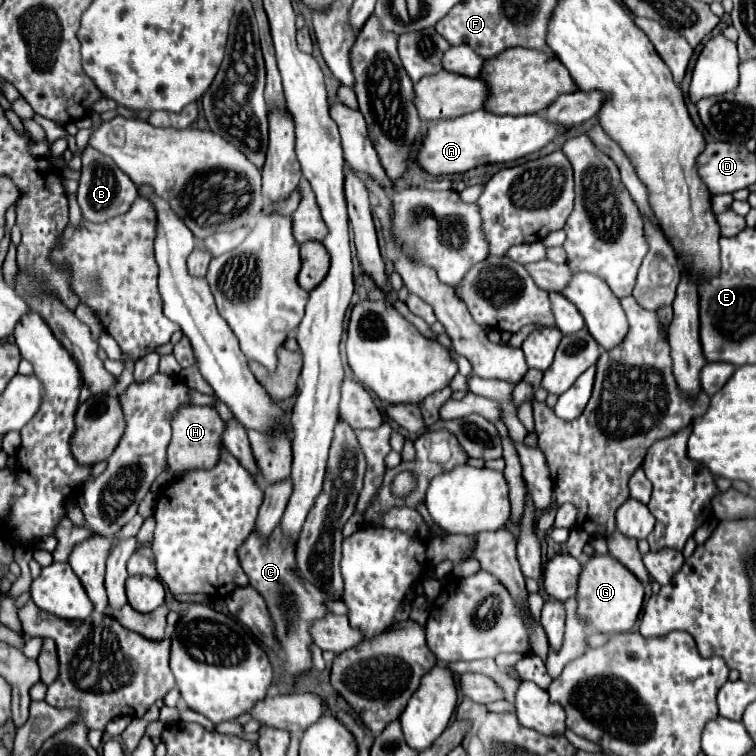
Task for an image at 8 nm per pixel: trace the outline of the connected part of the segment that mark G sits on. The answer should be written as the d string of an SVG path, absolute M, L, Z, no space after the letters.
M594 553L582 563L582 573L578 581L578 613L590 621L594 631L600 633L622 633L630 631L636 623L644 599L644 585L638 577L626 569L612 555Z

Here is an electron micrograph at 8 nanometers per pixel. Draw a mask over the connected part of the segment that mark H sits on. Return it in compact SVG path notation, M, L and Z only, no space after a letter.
M192 403L184 405L172 419L172 441L168 447L166 469L172 473L180 473L188 469L212 469L220 459L224 429L226 425L214 407L200 407Z

